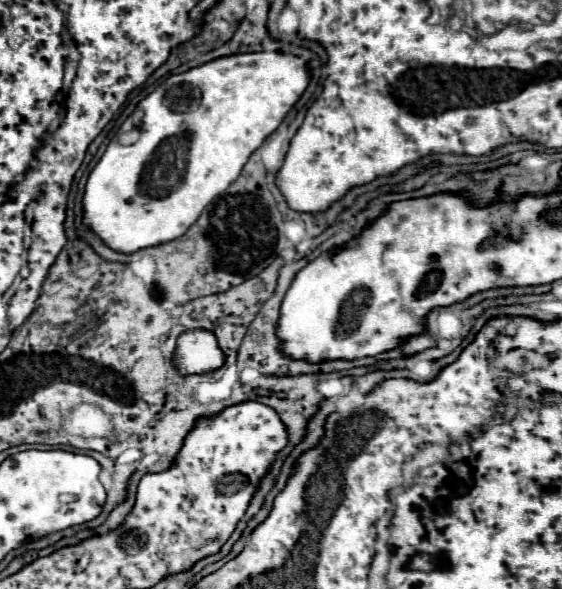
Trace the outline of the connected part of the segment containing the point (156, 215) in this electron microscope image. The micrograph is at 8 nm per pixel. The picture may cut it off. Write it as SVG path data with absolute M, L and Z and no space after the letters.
M280 51L218 57L186 73L168 77L138 105L144 113L142 125L128 117L92 169L84 191L84 223L92 227L108 247L120 253L134 253L184 235L204 207L238 179L248 157L278 129L308 83L308 61Z

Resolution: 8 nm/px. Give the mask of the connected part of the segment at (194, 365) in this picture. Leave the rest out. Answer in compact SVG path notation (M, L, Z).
M186 331L178 339L174 363L182 375L214 371L224 363L224 355L210 331Z

